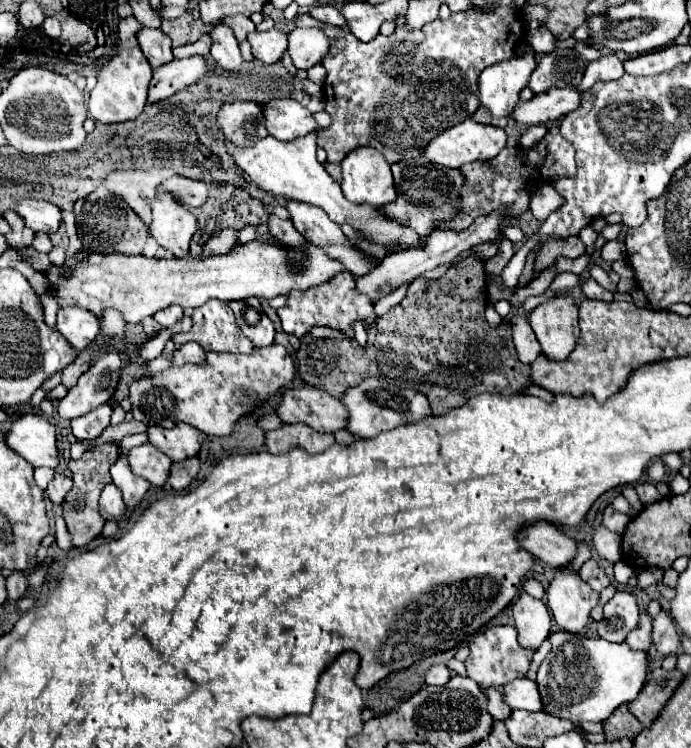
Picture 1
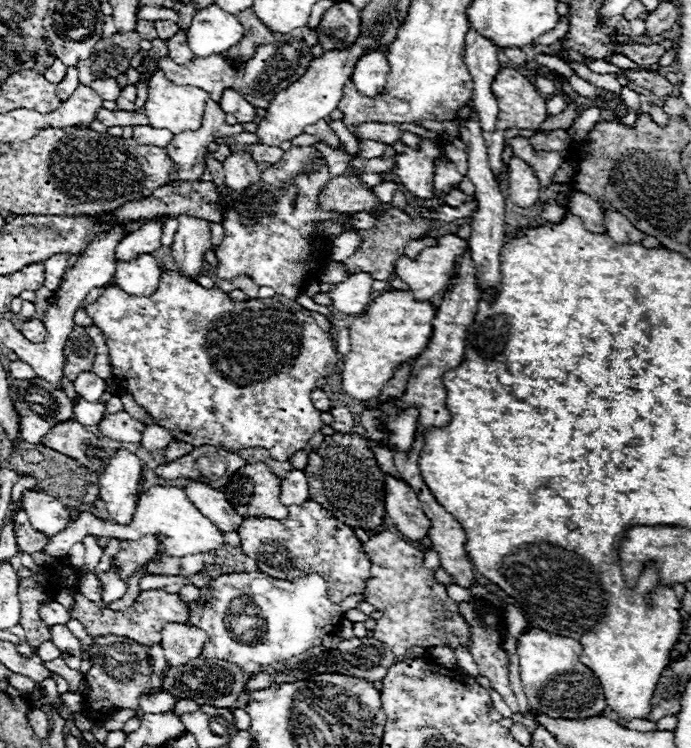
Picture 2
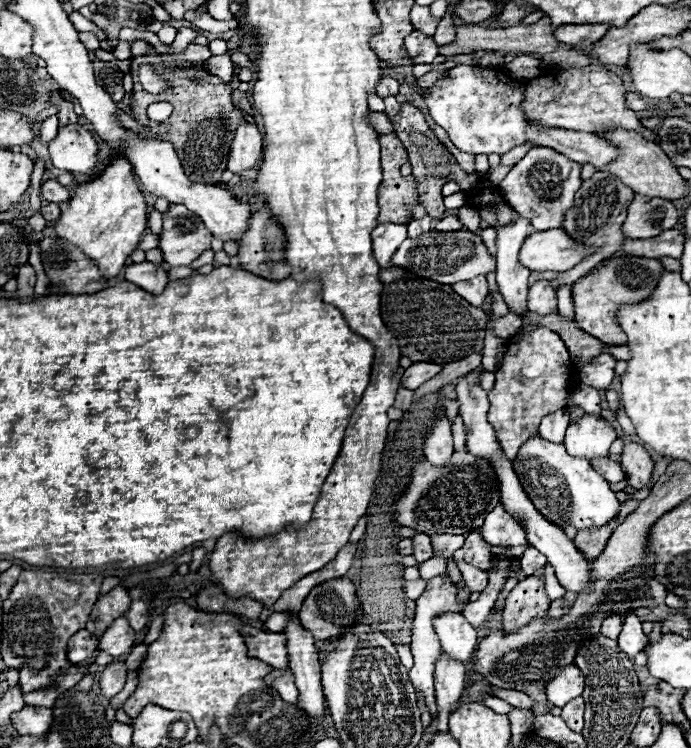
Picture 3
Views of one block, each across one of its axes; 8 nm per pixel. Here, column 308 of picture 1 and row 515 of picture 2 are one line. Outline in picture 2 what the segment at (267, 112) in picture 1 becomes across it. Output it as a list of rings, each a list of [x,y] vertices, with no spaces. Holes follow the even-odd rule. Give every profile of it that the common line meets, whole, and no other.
[[[128,450],[112,452],[102,476],[100,496],[114,524],[128,524],[138,506],[138,480],[140,480],[140,458]]]

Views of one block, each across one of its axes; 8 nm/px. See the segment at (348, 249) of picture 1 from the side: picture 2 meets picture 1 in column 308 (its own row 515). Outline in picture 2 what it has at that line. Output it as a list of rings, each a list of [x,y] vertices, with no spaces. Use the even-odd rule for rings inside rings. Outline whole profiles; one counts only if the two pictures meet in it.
[[[186,482],[186,494],[190,496],[190,502],[208,518],[214,520],[214,524],[222,532],[238,532],[238,528],[244,522],[244,516],[240,516],[230,502],[224,498],[224,492],[212,490],[208,484],[200,482]]]

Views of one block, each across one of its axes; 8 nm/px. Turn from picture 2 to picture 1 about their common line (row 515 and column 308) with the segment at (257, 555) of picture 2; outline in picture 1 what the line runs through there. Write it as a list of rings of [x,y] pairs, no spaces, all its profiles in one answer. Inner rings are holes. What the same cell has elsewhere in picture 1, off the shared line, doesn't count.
[[[342,272],[340,276],[334,276],[330,282],[308,288],[308,290],[294,290],[288,294],[288,302],[286,306],[282,306],[280,310],[276,310],[280,320],[282,320],[282,330],[288,334],[296,334],[298,338],[304,336],[314,324],[318,326],[330,326],[330,328],[338,328],[342,330],[348,338],[354,336],[352,332],[352,322],[354,320],[362,320],[364,326],[374,322],[374,310],[372,310],[372,302],[368,296],[358,294],[354,290],[354,276],[350,272]]]

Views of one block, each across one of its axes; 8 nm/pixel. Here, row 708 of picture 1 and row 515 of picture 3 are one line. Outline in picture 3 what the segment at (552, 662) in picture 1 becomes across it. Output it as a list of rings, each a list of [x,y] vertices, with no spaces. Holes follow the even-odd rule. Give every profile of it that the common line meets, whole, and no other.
[[[532,434],[532,440],[526,440],[520,446],[520,456],[516,456],[512,466],[524,492],[534,500],[540,514],[560,528],[568,524],[576,530],[604,526],[614,520],[620,510],[620,502],[610,490],[610,484],[590,466],[588,460],[568,454],[564,444],[552,444],[538,434]]]

